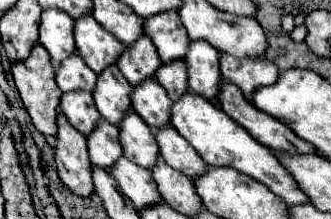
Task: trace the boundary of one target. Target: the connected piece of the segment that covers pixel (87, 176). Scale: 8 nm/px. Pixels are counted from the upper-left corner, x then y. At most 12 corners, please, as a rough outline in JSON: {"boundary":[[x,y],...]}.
{"boundary":[[58,116],[56,166],[78,196],[94,194],[86,136]]}

